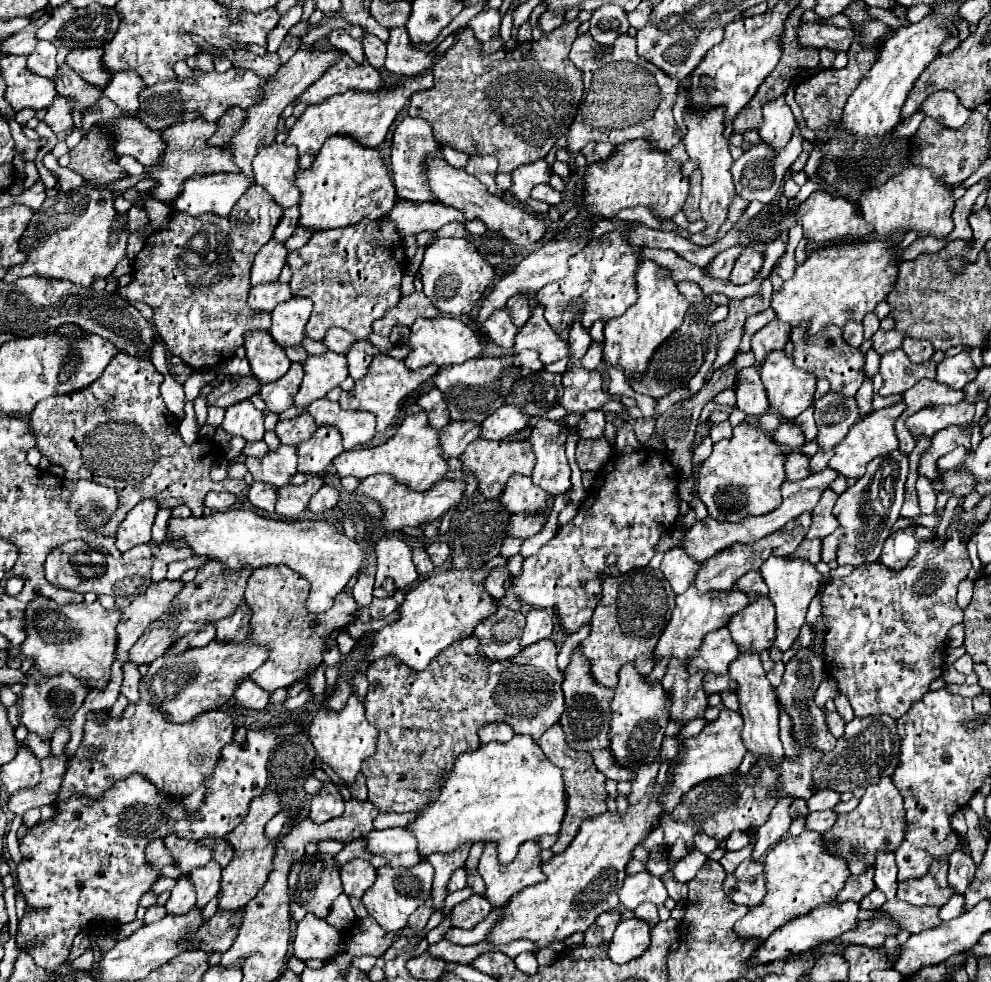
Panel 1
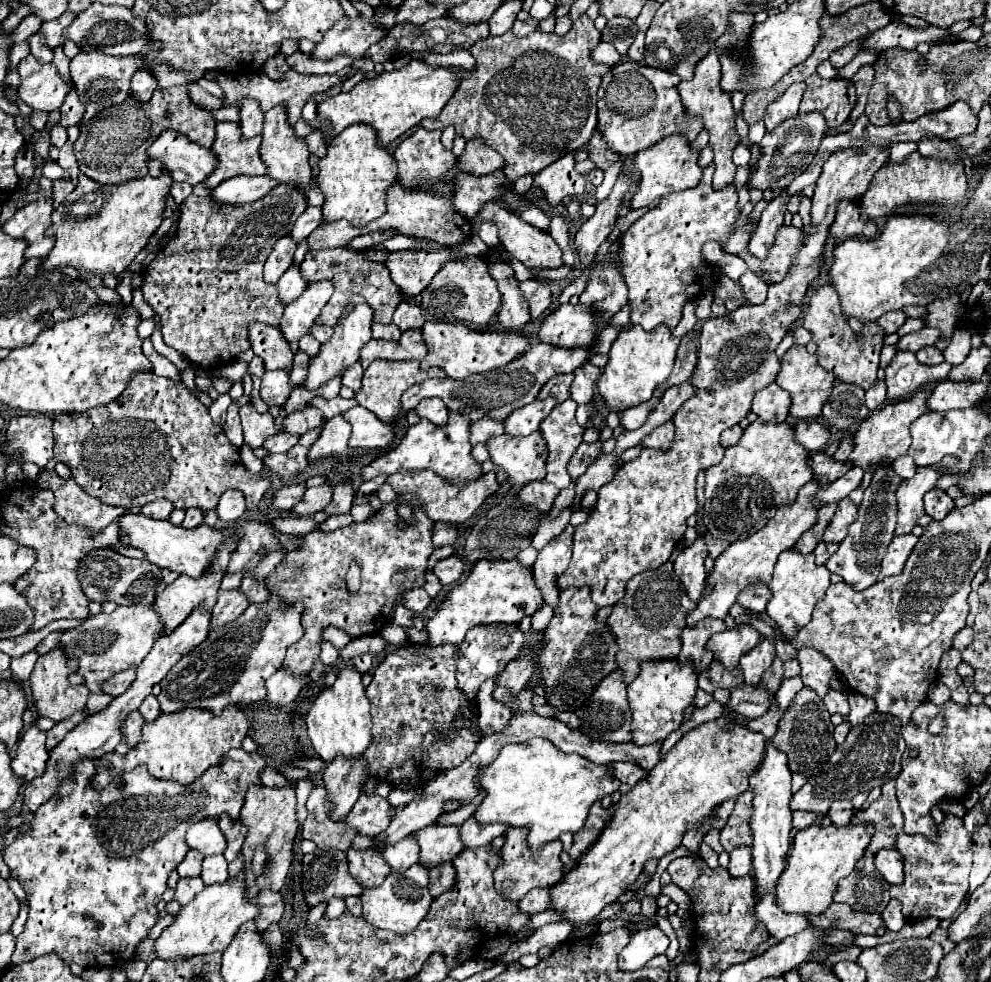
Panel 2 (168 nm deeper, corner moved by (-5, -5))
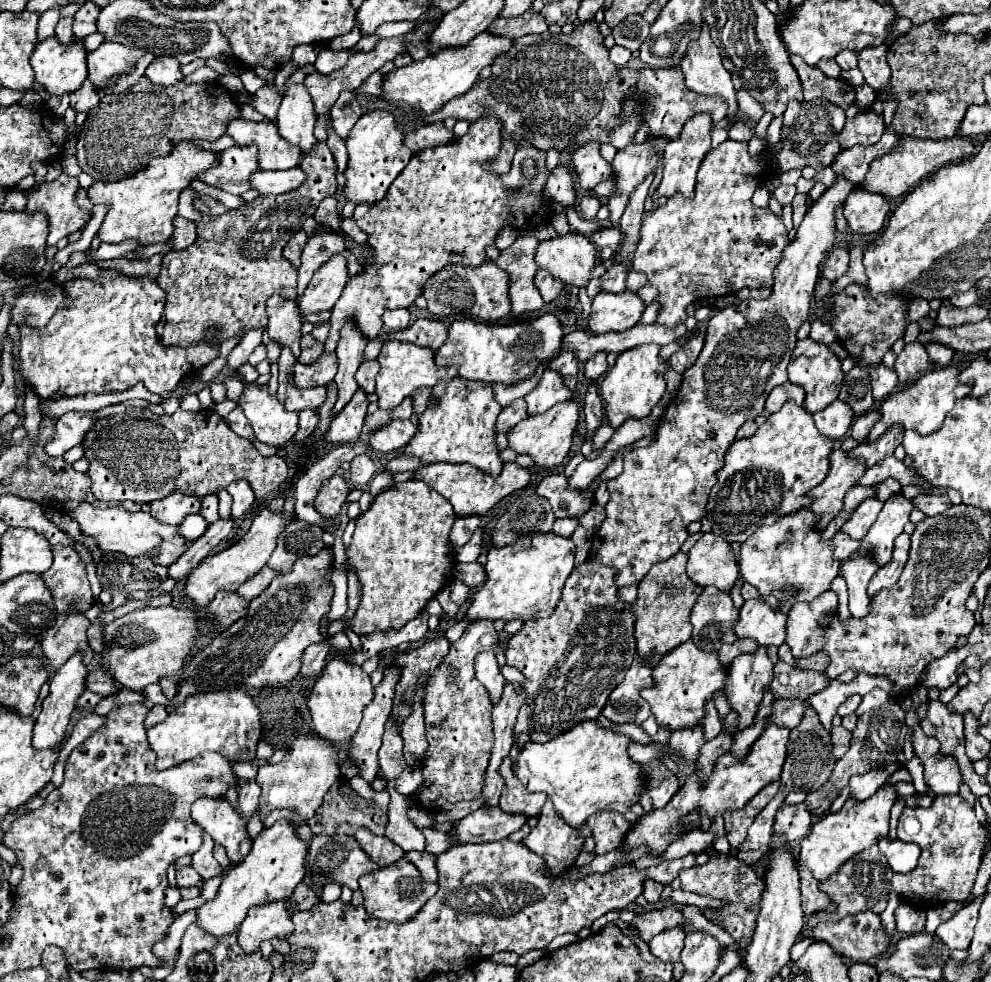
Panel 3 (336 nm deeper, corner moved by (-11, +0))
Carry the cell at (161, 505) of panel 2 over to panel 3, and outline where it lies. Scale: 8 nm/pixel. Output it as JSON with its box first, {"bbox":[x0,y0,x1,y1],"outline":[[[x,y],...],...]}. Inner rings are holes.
{"bbox":[149,491,201,525],"outline":[[[173,491],[171,495],[157,499],[149,505],[151,505],[151,515],[159,519],[159,523],[167,525],[181,525],[187,515],[201,511],[201,499],[183,495],[183,491]]]}

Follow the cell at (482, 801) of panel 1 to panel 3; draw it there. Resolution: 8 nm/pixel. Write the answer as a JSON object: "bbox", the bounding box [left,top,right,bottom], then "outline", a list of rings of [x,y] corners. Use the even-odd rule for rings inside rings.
{"bbox":[513,719,647,827],"outline":[[[591,719],[591,721],[583,721],[583,723],[575,725],[571,731],[559,735],[559,739],[551,739],[543,745],[541,743],[527,743],[519,755],[519,761],[513,771],[529,791],[549,793],[549,799],[553,801],[555,809],[563,815],[563,819],[571,827],[579,827],[593,813],[599,813],[605,809],[625,813],[627,809],[631,809],[631,805],[639,803],[639,797],[641,797],[643,789],[647,787],[647,777],[643,775],[643,765],[635,763],[629,757],[629,753],[627,753],[629,745],[631,745],[629,735],[601,727],[599,721]]]}

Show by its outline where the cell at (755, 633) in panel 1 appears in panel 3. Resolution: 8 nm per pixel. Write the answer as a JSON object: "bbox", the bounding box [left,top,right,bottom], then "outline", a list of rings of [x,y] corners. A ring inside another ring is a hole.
{"bbox":[725,647,773,731],"outline":[[[759,647],[751,655],[739,655],[729,667],[725,695],[731,711],[739,715],[737,729],[743,731],[753,725],[759,711],[763,691],[773,681],[773,663],[767,657],[765,647]]]}

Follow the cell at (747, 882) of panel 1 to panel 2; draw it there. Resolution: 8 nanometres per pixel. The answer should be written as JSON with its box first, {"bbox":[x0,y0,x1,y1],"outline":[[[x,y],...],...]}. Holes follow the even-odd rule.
{"bbox":[753,894,809,940],"outline":[[[773,894],[755,896],[753,914],[757,916],[757,920],[761,920],[765,924],[765,928],[769,930],[769,934],[773,938],[777,938],[777,940],[793,936],[793,934],[797,934],[797,932],[801,932],[803,928],[809,926],[807,918],[781,912]]]}

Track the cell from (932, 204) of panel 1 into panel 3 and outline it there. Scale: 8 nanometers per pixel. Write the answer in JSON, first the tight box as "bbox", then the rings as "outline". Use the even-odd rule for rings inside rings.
{"bbox":[863,135,973,197],"outline":[[[955,135],[951,139],[939,139],[939,141],[931,141],[931,139],[899,139],[897,147],[875,159],[869,165],[867,177],[863,181],[863,189],[871,191],[871,193],[879,193],[885,197],[903,197],[911,191],[911,187],[917,187],[925,175],[933,175],[937,169],[951,165],[951,163],[959,163],[965,161],[973,155],[973,143],[971,139],[961,139],[961,135]]]}

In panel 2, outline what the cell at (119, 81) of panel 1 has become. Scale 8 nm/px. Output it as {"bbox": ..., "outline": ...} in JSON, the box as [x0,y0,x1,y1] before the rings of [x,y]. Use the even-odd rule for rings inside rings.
{"bbox":[131,70,157,102],"outline":[[[137,70],[131,78],[131,98],[137,102],[147,102],[157,88],[157,80],[147,70]]]}

